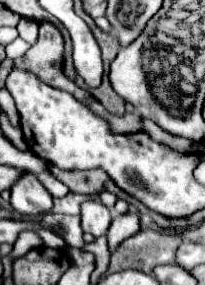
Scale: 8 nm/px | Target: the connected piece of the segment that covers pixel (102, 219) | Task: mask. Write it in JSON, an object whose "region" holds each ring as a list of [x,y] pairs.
{"region":[[[86,200],[82,204],[82,230],[92,236],[106,234],[112,220],[112,212],[98,200]]]}

